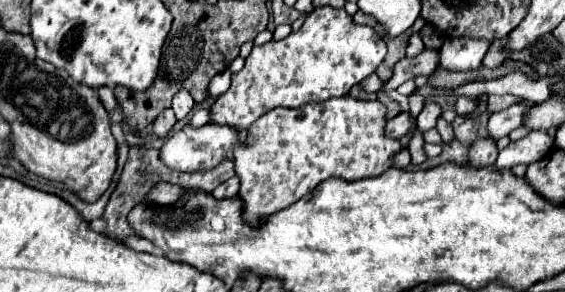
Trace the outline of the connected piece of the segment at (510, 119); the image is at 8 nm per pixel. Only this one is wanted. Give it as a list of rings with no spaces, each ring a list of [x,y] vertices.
[[[525,101],[525,103],[519,103],[519,105],[513,105],[501,113],[495,113],[489,117],[489,123],[487,123],[487,133],[489,133],[489,139],[493,141],[499,141],[501,137],[507,137],[513,129],[517,129],[523,121],[523,113],[533,105],[533,101]]]

